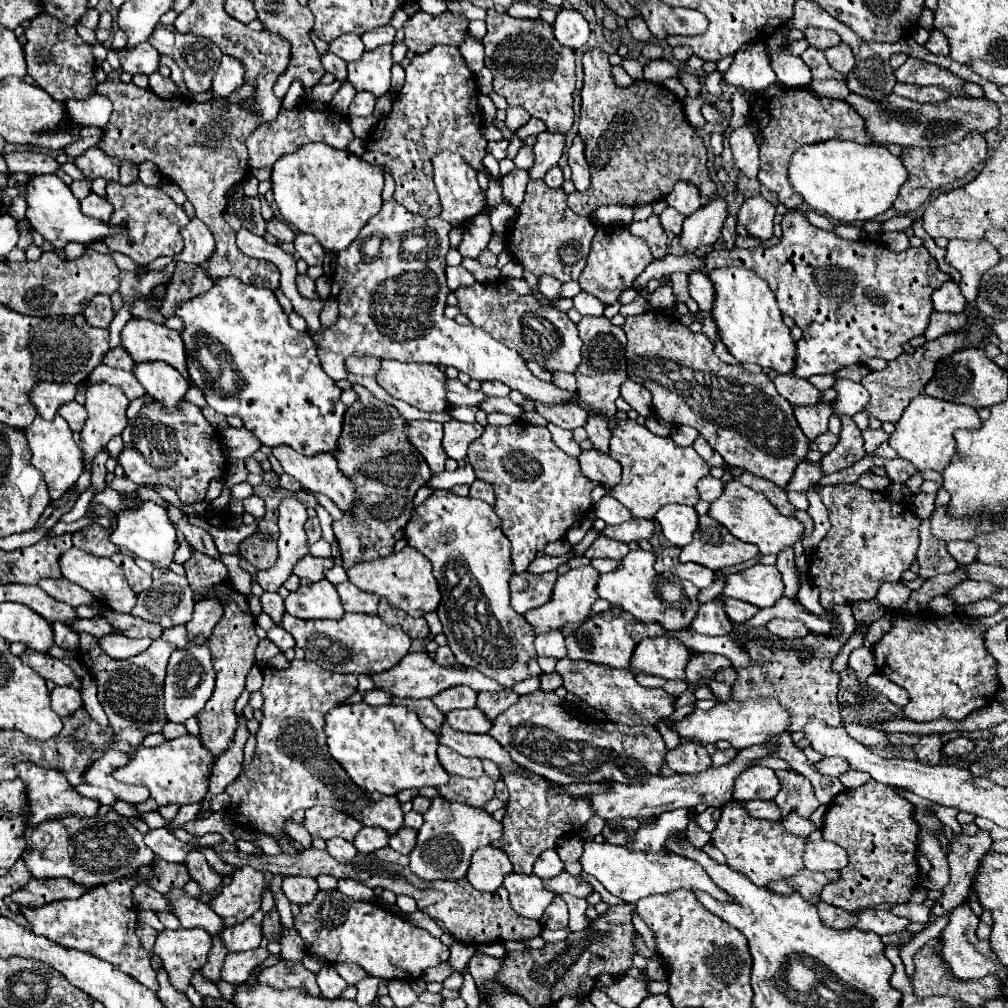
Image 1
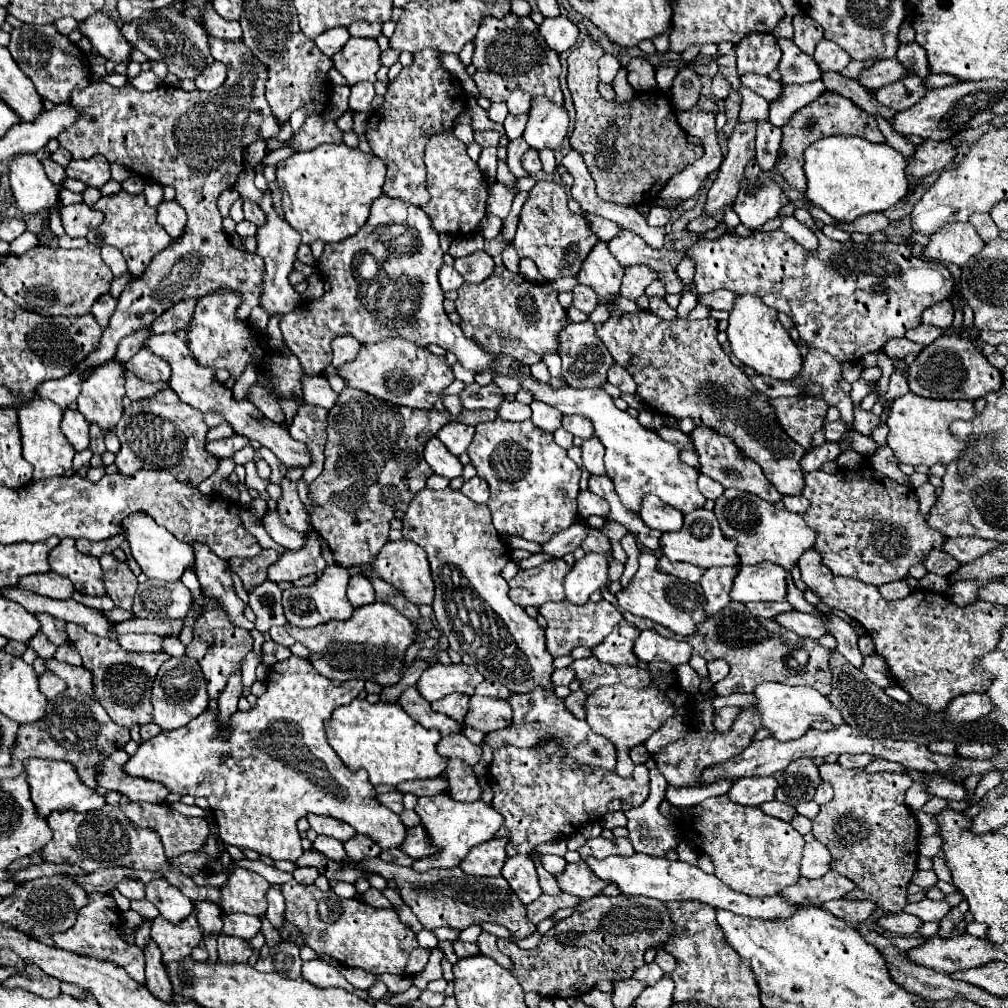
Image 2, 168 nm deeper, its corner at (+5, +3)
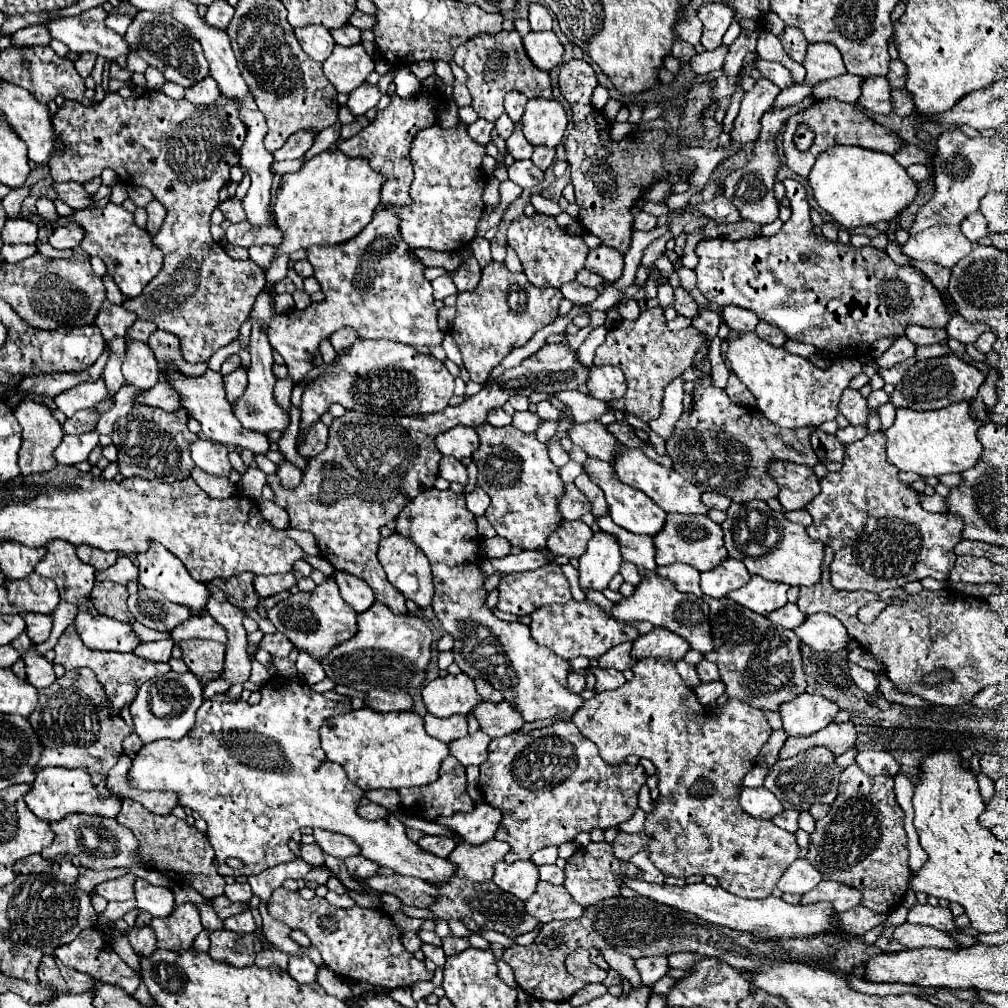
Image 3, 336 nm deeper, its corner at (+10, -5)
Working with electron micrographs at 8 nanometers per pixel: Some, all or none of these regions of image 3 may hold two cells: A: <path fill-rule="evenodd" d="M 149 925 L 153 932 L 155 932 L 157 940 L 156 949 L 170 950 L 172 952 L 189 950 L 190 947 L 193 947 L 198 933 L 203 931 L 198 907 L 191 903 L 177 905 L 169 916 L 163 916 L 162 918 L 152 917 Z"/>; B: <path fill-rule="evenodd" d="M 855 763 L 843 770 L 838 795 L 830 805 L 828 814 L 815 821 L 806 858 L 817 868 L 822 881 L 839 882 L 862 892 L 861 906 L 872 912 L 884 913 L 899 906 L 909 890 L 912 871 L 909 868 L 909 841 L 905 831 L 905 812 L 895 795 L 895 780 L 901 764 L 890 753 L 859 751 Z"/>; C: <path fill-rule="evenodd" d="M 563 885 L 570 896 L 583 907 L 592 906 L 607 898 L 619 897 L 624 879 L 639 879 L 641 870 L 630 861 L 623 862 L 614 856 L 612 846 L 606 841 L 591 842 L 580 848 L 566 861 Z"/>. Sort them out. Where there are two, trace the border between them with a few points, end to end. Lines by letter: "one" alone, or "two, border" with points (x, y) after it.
A: one
B: two, border (854, 763), (870, 775), (884, 774), (893, 777)
C: one

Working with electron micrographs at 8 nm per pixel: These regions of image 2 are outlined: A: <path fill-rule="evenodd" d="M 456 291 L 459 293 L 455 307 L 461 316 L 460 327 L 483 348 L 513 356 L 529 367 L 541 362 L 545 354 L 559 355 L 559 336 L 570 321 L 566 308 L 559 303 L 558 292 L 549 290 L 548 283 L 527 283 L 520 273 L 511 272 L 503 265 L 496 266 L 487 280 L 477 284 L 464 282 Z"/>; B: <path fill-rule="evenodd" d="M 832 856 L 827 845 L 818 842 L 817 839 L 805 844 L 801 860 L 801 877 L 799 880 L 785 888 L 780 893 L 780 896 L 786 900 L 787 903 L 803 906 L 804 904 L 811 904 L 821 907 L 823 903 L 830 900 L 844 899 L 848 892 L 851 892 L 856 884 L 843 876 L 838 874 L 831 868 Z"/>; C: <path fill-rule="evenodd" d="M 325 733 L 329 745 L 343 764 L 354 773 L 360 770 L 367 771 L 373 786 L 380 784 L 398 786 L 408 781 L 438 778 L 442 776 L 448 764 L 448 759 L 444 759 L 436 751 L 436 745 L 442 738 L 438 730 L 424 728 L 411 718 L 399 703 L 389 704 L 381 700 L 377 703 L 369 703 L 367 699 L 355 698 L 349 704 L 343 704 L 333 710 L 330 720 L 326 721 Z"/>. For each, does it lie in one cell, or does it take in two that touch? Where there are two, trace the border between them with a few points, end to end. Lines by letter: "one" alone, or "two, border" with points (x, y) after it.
A: one
B: two, border (832, 869), (815, 878), (801, 875)
C: one

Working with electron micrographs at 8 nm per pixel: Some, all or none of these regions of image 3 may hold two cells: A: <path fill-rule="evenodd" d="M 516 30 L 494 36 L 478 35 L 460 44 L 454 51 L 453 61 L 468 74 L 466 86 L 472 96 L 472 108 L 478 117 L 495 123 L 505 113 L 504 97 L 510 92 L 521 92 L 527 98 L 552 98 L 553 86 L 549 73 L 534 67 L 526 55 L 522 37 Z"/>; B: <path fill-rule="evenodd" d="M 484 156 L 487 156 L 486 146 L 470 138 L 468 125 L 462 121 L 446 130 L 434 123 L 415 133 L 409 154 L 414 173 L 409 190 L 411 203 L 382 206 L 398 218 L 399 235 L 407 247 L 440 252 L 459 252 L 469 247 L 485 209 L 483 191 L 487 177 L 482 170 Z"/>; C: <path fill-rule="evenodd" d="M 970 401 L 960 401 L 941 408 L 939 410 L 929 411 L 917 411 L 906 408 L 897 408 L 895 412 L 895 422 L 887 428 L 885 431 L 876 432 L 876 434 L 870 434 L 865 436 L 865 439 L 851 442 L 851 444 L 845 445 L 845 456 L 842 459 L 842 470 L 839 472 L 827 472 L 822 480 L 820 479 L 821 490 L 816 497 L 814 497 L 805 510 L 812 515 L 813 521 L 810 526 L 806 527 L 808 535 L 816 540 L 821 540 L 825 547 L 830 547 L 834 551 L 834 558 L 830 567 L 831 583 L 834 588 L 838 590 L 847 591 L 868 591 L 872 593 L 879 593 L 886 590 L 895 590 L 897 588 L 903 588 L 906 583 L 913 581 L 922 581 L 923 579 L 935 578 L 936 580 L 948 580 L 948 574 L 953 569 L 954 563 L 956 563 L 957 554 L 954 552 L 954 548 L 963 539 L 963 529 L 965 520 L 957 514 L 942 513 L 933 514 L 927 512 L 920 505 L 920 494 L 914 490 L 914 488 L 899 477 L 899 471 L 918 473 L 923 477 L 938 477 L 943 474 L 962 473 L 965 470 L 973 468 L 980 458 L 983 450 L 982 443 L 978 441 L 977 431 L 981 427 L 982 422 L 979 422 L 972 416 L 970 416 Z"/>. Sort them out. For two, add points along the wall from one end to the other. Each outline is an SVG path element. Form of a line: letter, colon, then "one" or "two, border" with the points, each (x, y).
A: one
B: one
C: two, border (884, 431), (886, 459), (898, 471)

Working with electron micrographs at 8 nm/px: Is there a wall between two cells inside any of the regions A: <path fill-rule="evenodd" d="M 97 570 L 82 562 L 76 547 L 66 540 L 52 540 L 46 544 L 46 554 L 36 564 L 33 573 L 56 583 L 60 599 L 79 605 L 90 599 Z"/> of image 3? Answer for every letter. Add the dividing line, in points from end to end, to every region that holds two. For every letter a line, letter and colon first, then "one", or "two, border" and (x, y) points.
A: one

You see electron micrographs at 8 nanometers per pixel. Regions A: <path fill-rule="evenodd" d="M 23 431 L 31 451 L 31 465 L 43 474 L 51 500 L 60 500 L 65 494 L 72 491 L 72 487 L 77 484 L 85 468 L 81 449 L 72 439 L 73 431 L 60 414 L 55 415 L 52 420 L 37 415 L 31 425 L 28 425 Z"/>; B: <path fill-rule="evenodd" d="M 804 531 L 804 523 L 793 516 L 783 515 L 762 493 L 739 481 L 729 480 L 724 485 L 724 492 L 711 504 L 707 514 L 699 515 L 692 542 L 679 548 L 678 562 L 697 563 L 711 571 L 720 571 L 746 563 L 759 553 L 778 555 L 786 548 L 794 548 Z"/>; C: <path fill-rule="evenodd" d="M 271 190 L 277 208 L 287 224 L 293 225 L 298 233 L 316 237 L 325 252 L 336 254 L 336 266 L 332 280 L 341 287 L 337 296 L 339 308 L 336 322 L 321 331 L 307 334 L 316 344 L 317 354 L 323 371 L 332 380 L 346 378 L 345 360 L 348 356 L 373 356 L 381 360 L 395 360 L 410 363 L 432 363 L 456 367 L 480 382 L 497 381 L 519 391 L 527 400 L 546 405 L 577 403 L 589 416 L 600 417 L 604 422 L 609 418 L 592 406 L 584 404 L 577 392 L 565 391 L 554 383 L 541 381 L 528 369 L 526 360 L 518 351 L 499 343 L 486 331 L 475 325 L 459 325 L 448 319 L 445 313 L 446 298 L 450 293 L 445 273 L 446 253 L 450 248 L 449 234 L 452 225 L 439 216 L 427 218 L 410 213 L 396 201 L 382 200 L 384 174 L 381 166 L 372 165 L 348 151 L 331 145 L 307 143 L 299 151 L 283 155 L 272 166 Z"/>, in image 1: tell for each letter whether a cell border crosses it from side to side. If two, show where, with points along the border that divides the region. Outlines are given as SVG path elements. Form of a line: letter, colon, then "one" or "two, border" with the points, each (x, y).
A: one
B: two, border (707, 514), (720, 522), (739, 540), (751, 542), (759, 552)
C: two, border (383, 202), (377, 212), (361, 227), (353, 241), (337, 254)

